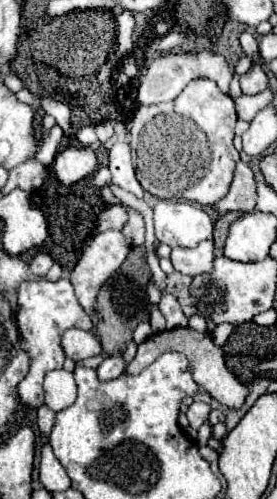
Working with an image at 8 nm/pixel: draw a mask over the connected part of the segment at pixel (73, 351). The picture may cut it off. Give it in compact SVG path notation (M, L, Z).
M68 329L62 335L62 349L64 349L64 355L70 357L72 361L90 359L90 357L102 353L102 345L94 337L94 333L82 331L82 329Z

